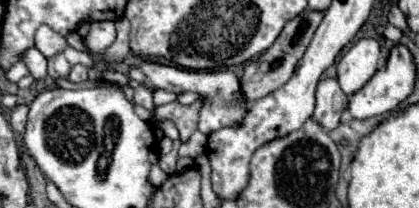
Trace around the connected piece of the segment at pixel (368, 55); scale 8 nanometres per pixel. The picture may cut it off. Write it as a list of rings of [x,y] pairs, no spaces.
[[[360,39],[338,61],[338,83],[346,95],[362,89],[378,71],[380,43],[376,39]]]

